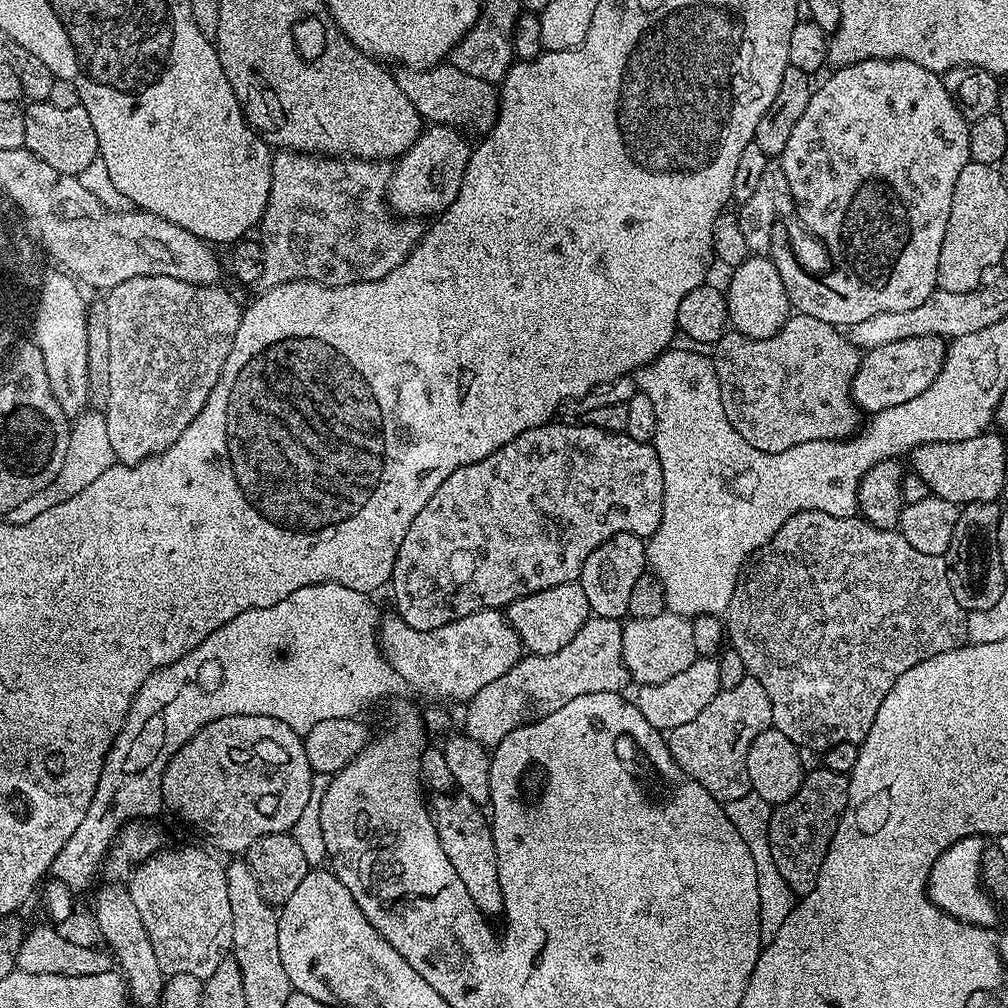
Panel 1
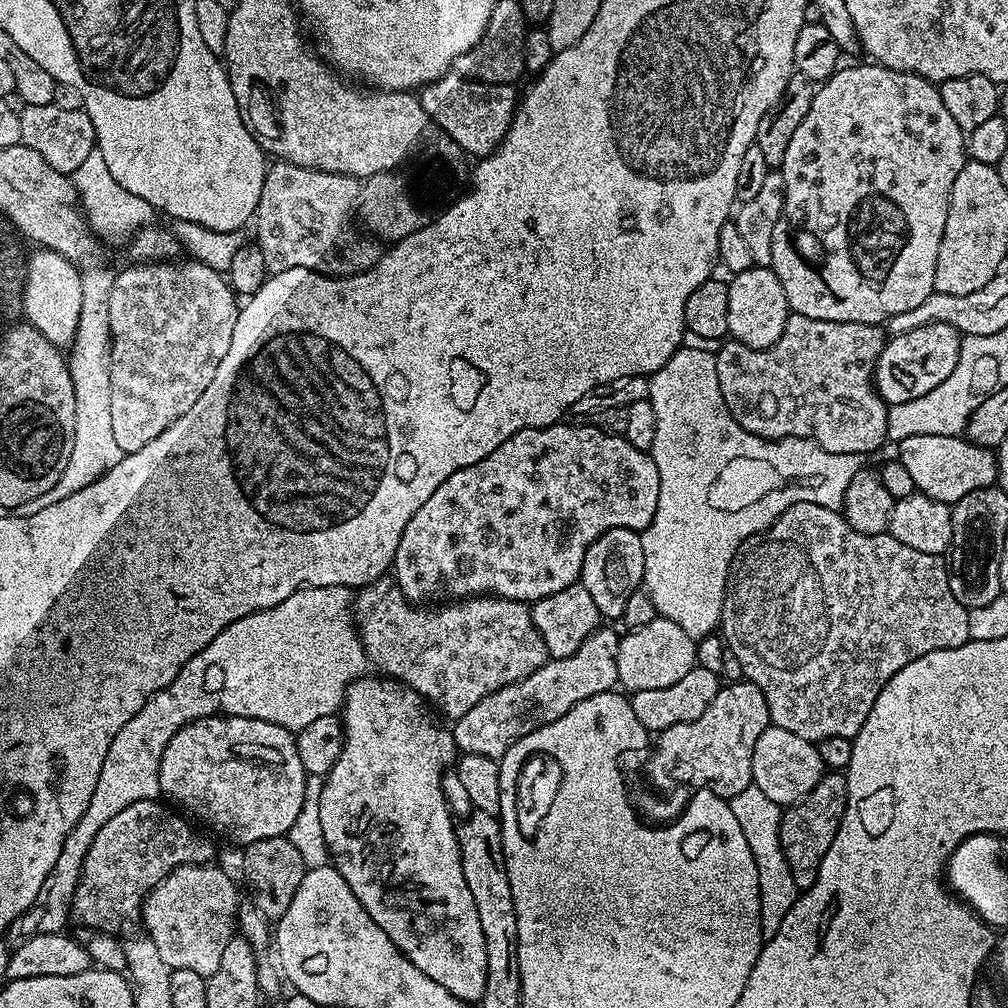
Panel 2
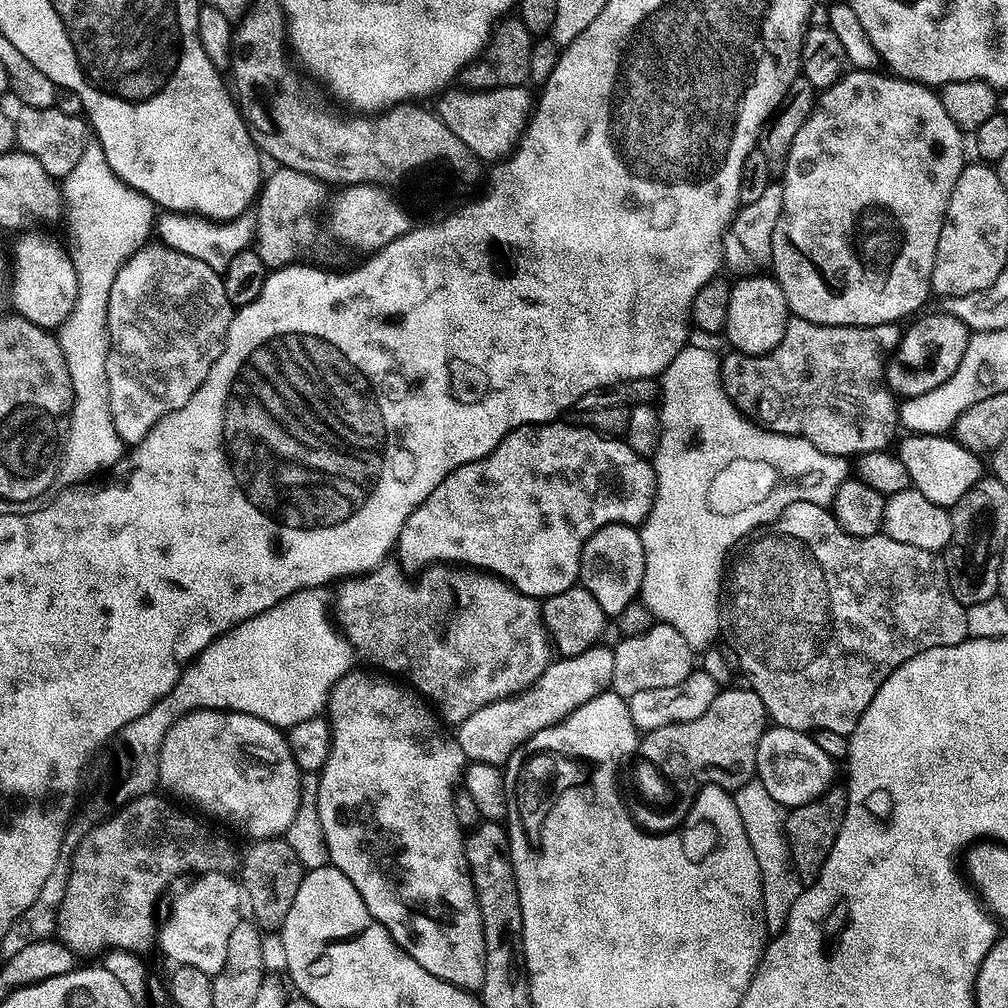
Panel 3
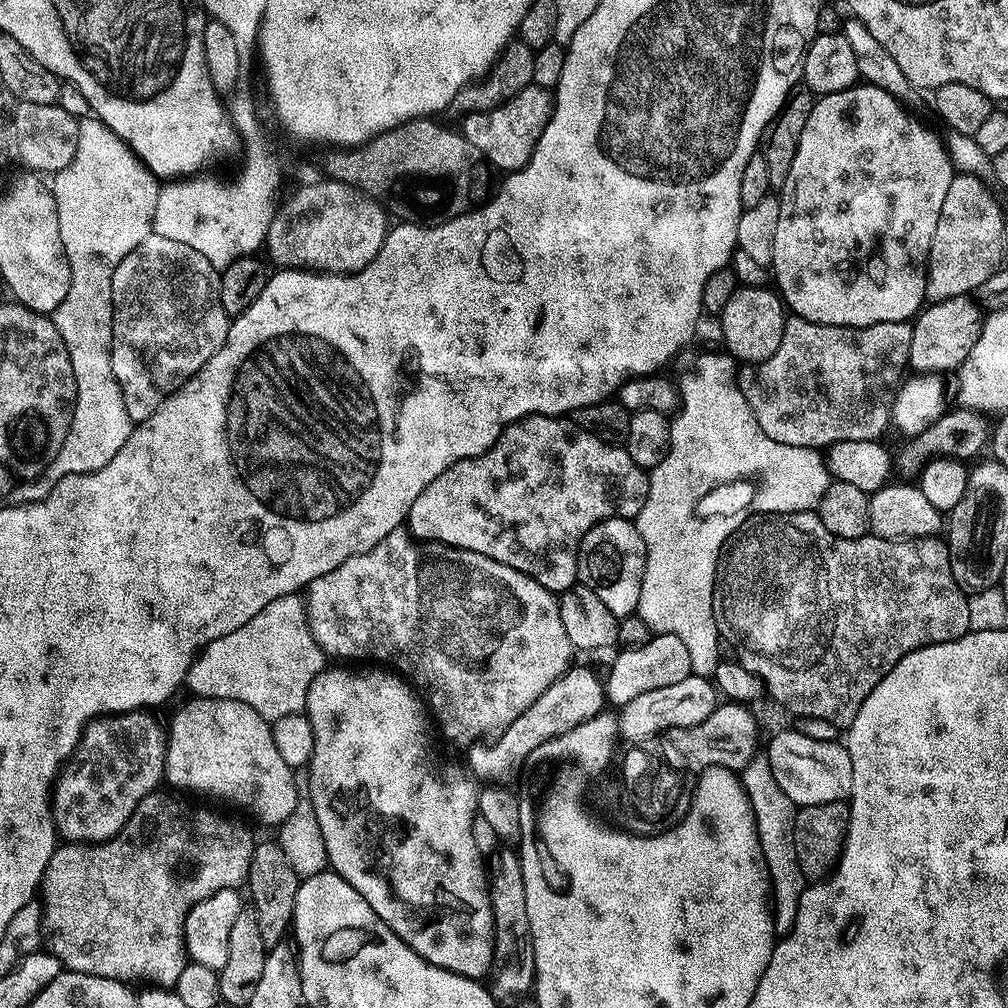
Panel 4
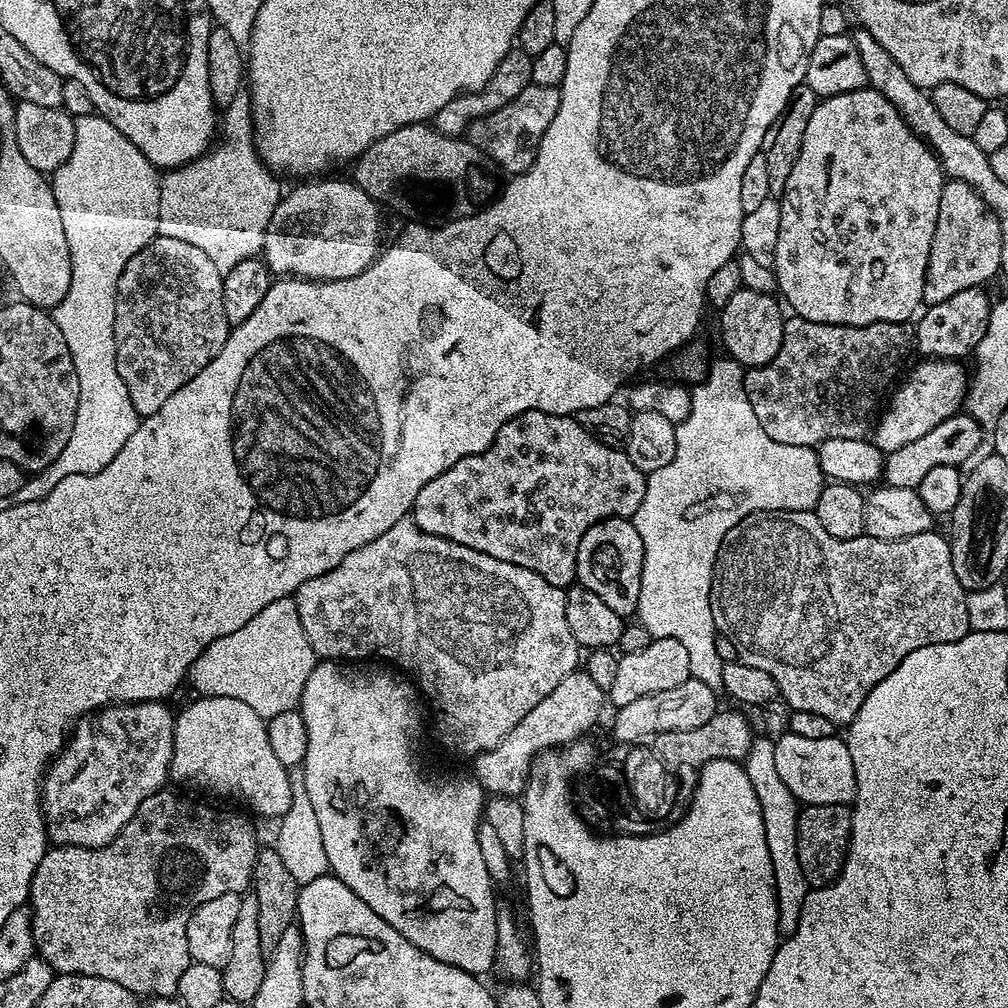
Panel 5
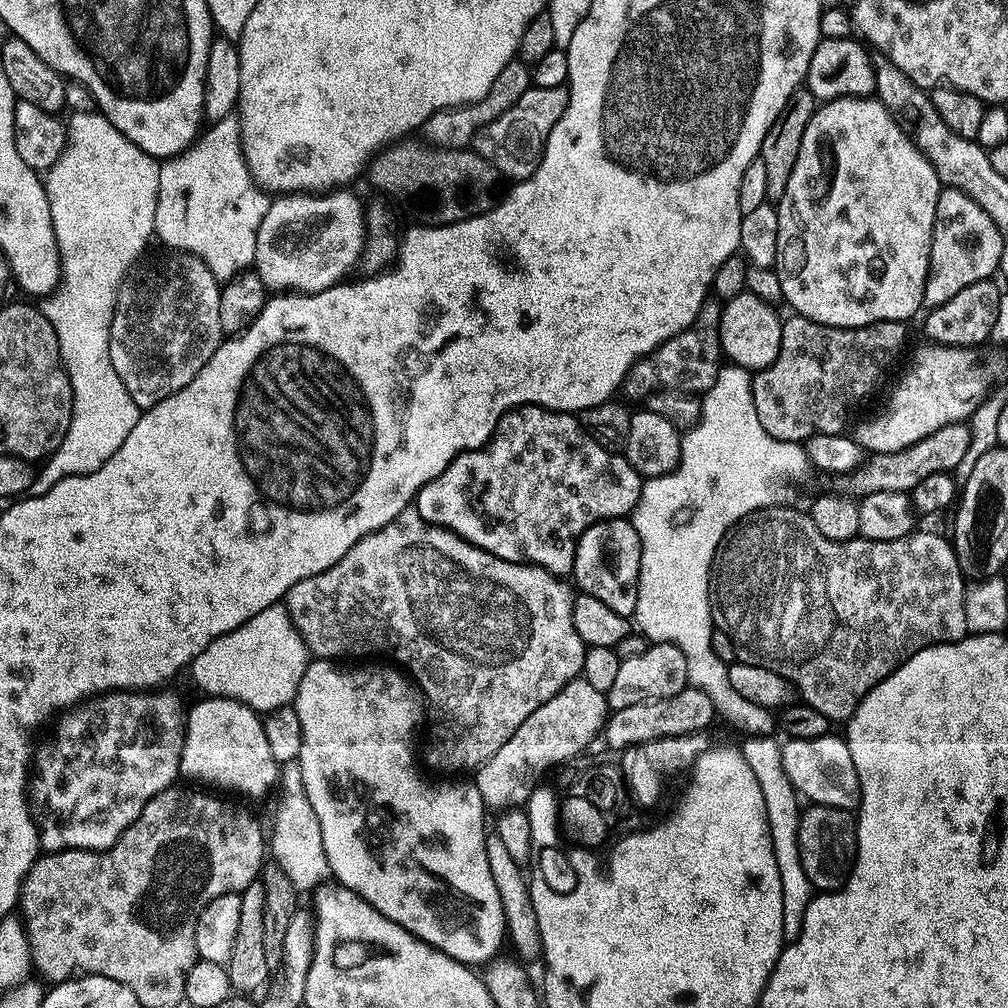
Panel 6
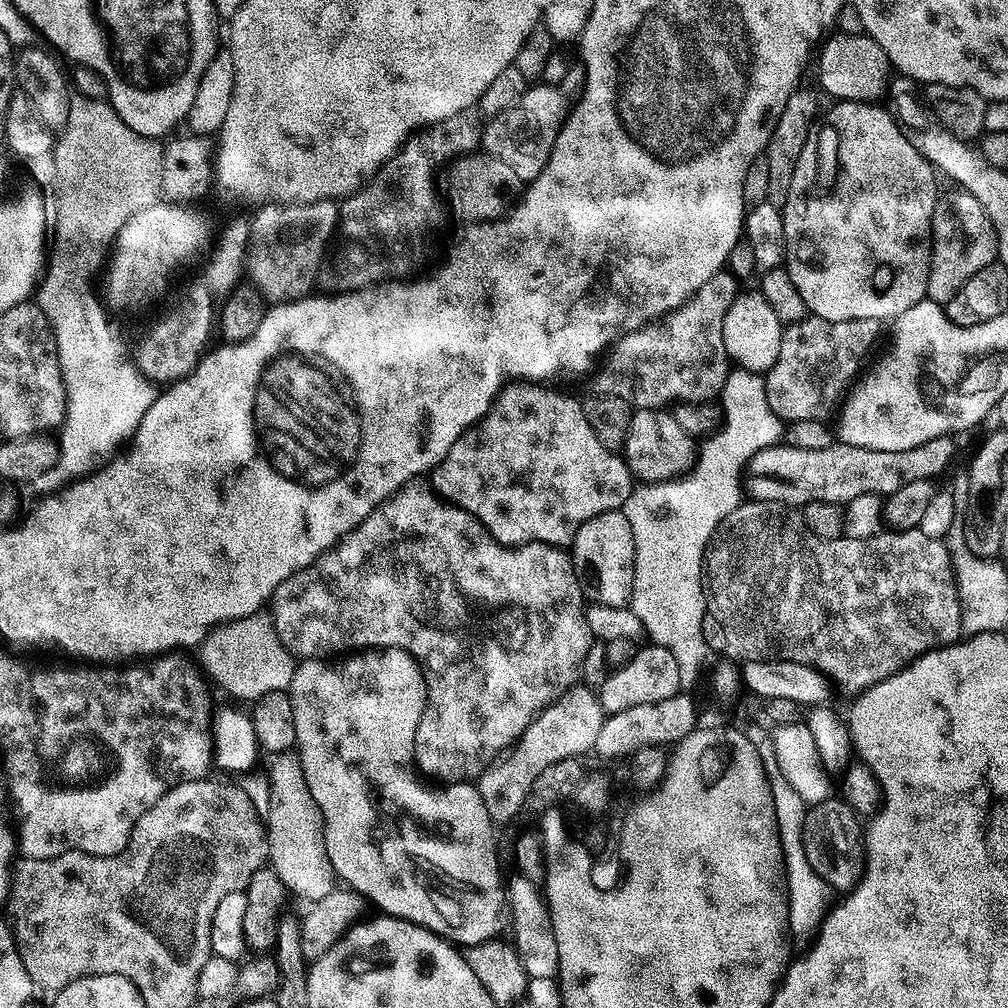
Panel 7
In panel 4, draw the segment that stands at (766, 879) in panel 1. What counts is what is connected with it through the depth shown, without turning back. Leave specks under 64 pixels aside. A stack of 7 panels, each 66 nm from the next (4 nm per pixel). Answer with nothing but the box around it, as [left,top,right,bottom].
[739,754,806,934]

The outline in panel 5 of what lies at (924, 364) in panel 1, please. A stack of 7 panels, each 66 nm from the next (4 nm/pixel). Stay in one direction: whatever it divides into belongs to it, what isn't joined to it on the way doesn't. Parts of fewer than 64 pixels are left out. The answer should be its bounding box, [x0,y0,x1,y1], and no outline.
[914,287,993,361]

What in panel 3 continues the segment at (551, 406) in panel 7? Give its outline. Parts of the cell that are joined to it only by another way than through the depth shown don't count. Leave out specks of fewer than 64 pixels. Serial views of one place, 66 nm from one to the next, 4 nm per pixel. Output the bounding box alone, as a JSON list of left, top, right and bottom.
[398,422,656,598]

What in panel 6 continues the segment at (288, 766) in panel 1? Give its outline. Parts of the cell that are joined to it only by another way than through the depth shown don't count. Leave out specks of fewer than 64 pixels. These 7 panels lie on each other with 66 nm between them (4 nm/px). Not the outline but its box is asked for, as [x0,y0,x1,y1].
[180,697,278,796]

